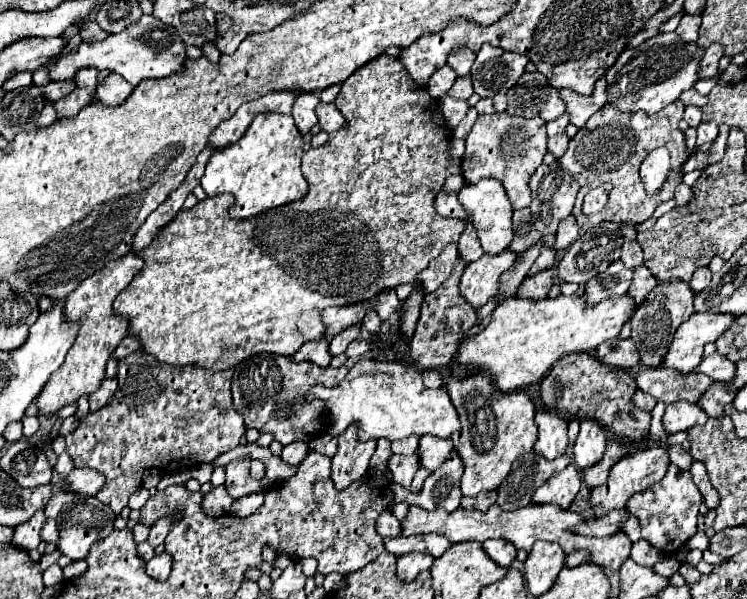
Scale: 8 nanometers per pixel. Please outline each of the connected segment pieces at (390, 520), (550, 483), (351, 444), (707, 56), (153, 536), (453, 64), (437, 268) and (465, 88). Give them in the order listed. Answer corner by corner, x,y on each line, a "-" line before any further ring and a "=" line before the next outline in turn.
385,511
379,519
377,519
377,533
383,539
397,539
401,535
401,523
393,517
391,511
=
569,465
561,473
549,477
533,493
533,503
553,503
567,509
575,499
575,495
579,493
579,487
581,487
581,473
575,465
=
351,423
341,435
339,435
339,449
335,457
331,459
331,479
335,481
337,489
347,487
351,481
363,477
369,469
369,459
375,451
377,441
359,441
357,437
359,427
=
713,43
711,47
705,49
701,61
699,61
699,79
713,79
717,77
719,69
717,69
717,63
719,59
723,57
723,47
719,47
717,43
=
165,517
165,519
159,519
153,527
151,527
151,533
149,533
149,539
147,539
147,543
151,545
151,547
157,547
157,545
161,545
163,541
165,541
165,537
167,537
167,533
169,533
169,525
171,525
171,519
169,517
=
459,49
459,51
453,51
453,53
449,55
447,65
457,73
457,77
467,77
473,61
475,61
475,53
473,53
473,51
=
449,243
443,253
433,259
427,269
423,269
423,273
417,277
417,281
423,285
423,291
425,293
431,293
435,289
439,289
451,275
455,263
459,261
459,249
455,243
=
457,79
453,83
453,87
449,89
449,95
453,99
469,99
473,95
473,87
471,87
471,79

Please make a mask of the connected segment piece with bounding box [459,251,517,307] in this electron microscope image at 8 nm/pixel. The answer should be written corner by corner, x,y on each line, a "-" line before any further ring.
503,251
499,255
483,255
481,259
469,263
461,275
459,295
473,307
485,305
499,283
499,275
515,263
515,253

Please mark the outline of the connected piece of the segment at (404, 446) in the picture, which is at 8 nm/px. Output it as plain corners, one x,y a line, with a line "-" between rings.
415,435
391,443
391,451
399,453
399,455
413,455
413,453
417,453
417,447
419,447
419,437
415,437

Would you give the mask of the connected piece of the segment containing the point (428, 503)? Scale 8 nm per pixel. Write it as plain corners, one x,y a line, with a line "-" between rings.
453,449
443,467
433,471
419,493
403,491
399,485
390,485
385,489
385,505
390,508
398,500
407,501
411,505
419,505
425,511
437,511
443,507
445,511
455,511
461,501
459,479
463,473
463,463
459,463
459,455

